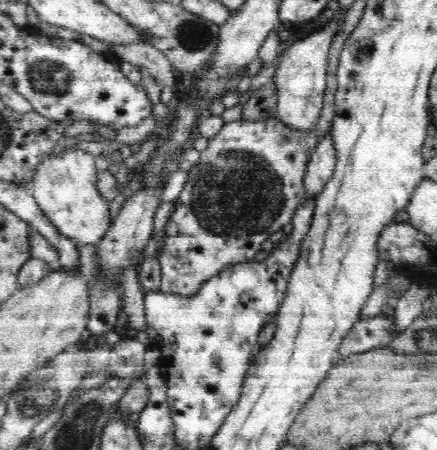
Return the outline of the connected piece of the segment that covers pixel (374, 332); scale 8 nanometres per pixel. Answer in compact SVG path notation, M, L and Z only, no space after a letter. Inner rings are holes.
M378 316L358 319L352 330L342 339L338 357L363 353L380 345L386 345L393 338L391 335L391 316Z

